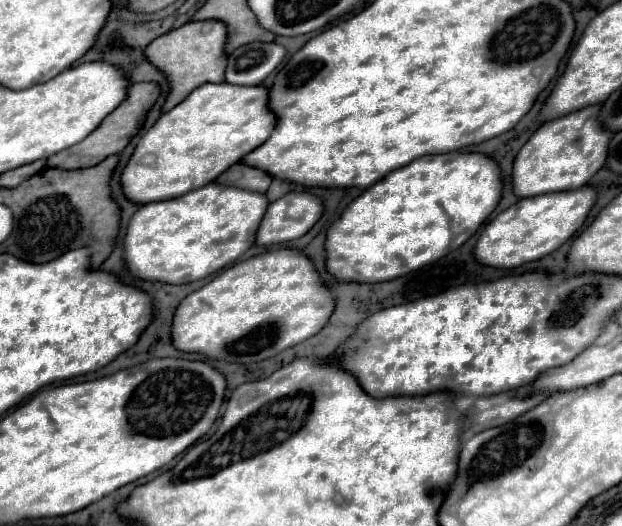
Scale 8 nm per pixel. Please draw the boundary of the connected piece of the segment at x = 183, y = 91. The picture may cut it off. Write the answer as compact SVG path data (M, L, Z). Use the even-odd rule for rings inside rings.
M208 19L208 21L188 21L186 25L172 29L158 39L154 39L146 47L146 57L152 65L168 75L170 81L170 95L162 107L162 111L170 111L182 99L186 99L196 87L204 83L220 83L224 81L224 71L228 63L228 55L224 51L228 37L228 27L222 21Z

